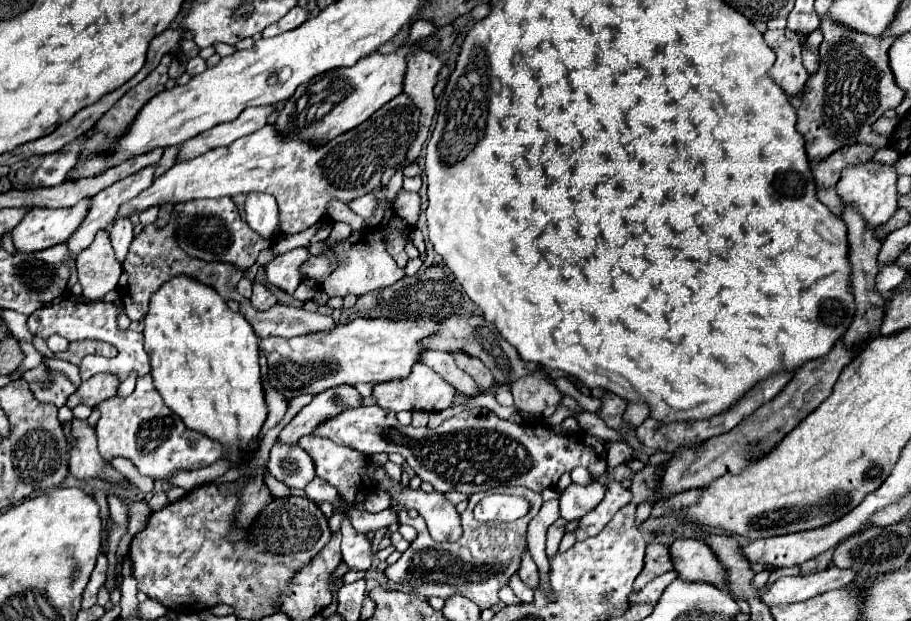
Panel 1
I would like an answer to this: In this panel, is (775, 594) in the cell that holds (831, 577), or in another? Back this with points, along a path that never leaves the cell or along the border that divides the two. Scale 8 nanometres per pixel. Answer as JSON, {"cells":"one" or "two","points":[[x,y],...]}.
{"cells":"one","points":[[803,582]]}

